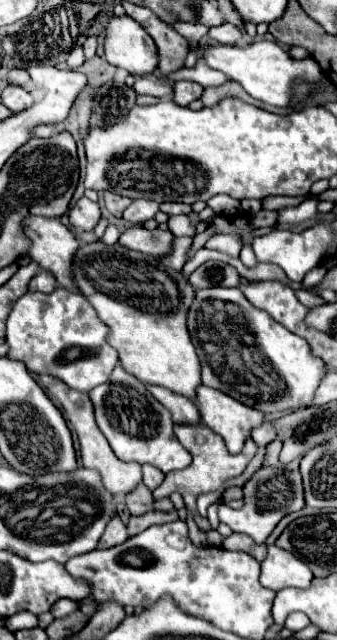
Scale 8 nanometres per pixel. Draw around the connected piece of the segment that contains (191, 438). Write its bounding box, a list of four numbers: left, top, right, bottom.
[154,422,258,532]

